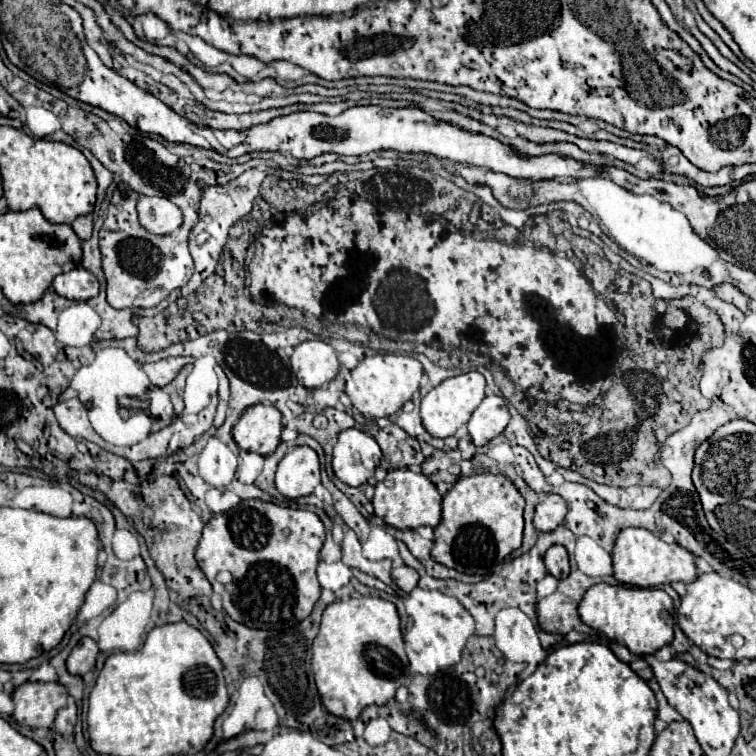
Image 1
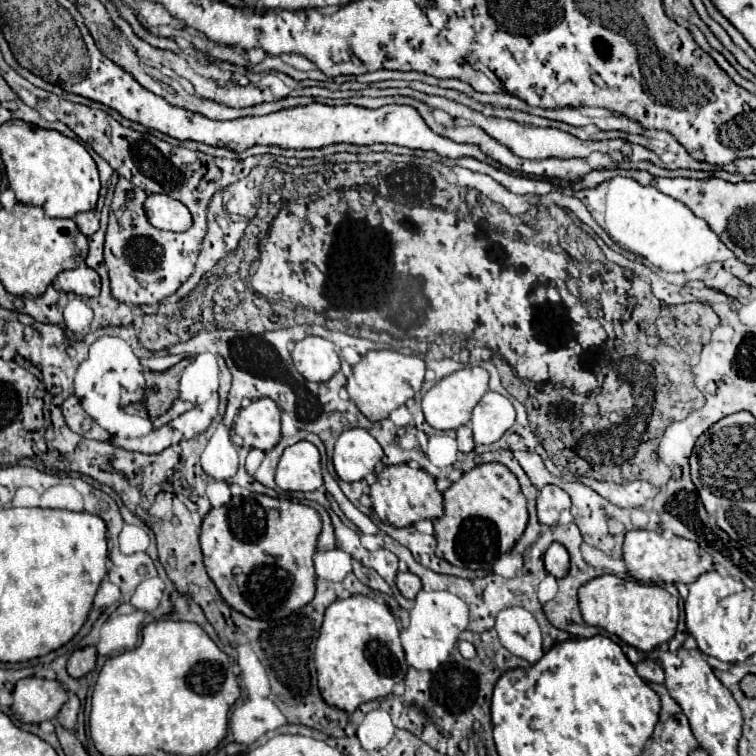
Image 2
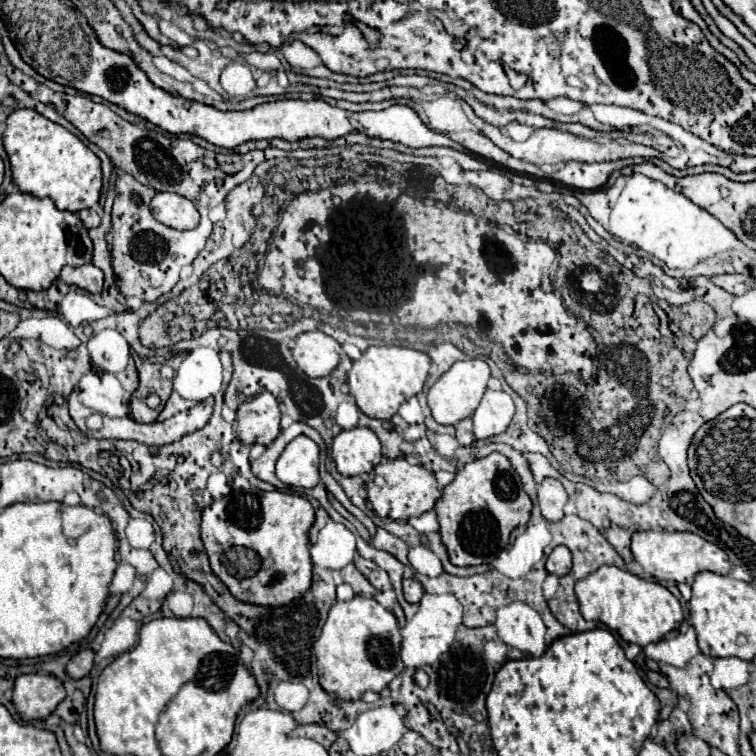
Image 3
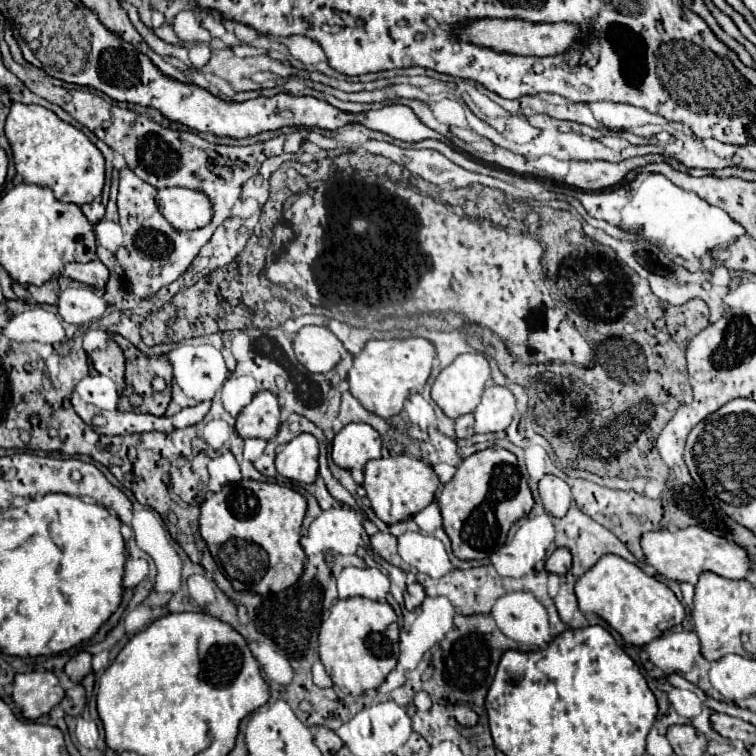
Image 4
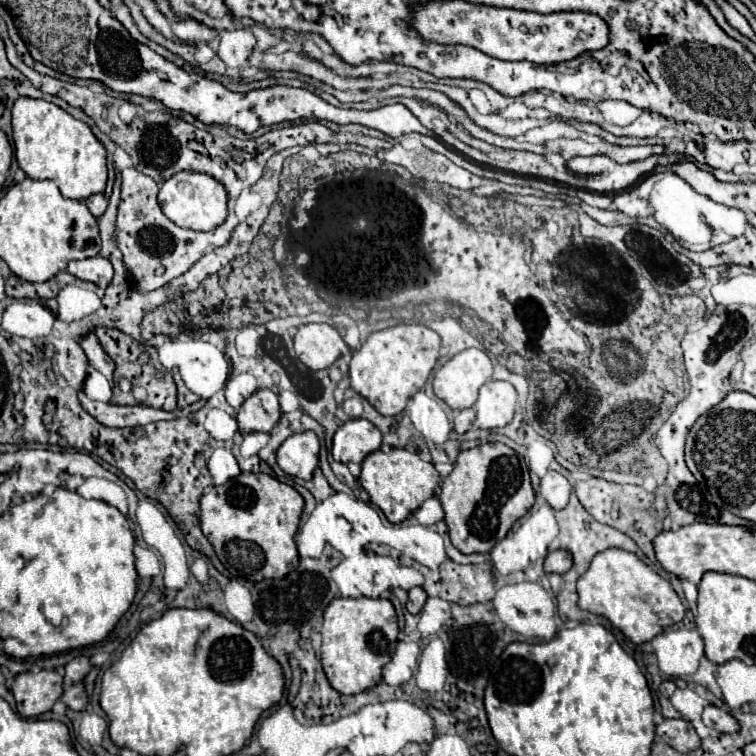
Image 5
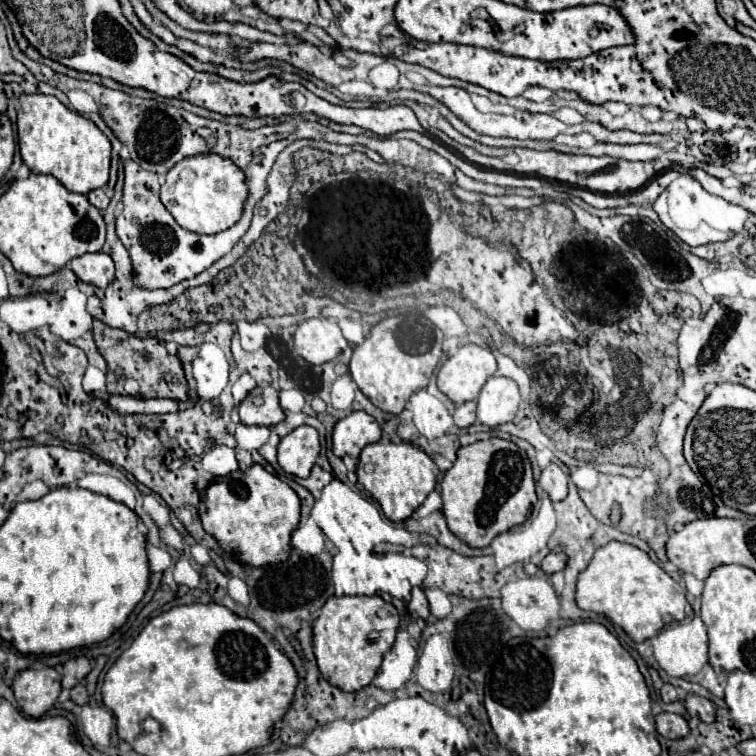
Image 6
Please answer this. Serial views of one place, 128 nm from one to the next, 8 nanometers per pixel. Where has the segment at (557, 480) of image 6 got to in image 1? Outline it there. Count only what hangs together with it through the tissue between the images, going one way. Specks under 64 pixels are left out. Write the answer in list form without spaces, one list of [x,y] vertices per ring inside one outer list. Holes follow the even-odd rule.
[[[546,494],[544,502],[536,504],[536,514],[534,514],[534,528],[538,532],[550,532],[556,530],[564,516],[566,516],[568,508],[562,496],[558,494]]]

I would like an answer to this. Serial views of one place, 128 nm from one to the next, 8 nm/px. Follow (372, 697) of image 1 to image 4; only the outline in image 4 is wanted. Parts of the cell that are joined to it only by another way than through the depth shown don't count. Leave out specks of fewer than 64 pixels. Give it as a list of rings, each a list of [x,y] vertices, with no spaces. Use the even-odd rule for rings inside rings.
[[[368,598],[336,600],[330,616],[324,620],[318,632],[320,660],[334,686],[354,696],[380,686],[396,666],[398,634],[396,612],[388,602],[374,602]]]

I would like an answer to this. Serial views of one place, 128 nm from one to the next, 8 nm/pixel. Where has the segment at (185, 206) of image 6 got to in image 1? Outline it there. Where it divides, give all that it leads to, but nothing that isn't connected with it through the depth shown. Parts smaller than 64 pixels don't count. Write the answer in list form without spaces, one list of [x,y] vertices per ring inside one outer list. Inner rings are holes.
[[[140,196],[138,216],[140,224],[152,234],[172,234],[184,220],[180,208],[164,196]]]

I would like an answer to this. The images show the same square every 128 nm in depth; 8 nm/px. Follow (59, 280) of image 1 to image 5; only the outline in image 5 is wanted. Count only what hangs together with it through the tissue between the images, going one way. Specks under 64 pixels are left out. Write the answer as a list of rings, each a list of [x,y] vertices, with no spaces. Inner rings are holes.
[[[102,256],[72,260],[68,264],[68,272],[74,274],[76,278],[80,278],[80,280],[94,282],[98,288],[106,288],[112,282],[112,276],[114,276],[114,268],[112,268],[110,260],[106,260]]]

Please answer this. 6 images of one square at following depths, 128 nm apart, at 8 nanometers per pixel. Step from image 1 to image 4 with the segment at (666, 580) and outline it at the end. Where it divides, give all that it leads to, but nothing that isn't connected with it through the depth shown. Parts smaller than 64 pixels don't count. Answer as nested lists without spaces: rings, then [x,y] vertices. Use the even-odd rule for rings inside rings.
[[[688,526],[676,532],[668,532],[668,530],[646,532],[642,536],[642,550],[650,566],[654,566],[668,580],[676,580],[676,582],[696,584],[702,572],[714,572],[730,580],[742,580],[748,576],[752,568],[750,556],[744,546],[726,540],[724,536],[714,536],[712,532],[700,526]]]

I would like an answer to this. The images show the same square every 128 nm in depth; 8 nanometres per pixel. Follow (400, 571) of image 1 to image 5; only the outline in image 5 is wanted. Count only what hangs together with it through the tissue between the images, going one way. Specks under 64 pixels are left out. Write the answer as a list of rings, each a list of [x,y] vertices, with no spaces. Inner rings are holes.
[[[412,588],[408,594],[410,594],[410,598],[408,598],[406,608],[408,608],[410,614],[418,614],[418,612],[424,608],[424,604],[426,604],[428,594],[426,594],[422,588]]]

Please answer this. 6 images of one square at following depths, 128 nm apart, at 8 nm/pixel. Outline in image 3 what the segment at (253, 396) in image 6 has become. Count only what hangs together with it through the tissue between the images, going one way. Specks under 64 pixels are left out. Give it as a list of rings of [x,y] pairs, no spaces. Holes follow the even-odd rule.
[[[270,392],[254,396],[250,402],[240,404],[236,414],[236,432],[244,444],[264,444],[268,446],[280,434],[280,408],[278,400]]]

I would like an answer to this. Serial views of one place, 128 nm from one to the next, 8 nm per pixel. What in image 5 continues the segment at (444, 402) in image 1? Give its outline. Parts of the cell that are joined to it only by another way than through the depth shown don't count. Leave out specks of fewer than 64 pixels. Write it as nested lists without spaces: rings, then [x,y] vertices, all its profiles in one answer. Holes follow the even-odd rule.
[[[468,348],[450,358],[434,374],[434,394],[452,410],[470,408],[480,386],[492,376],[492,360],[484,350]]]

